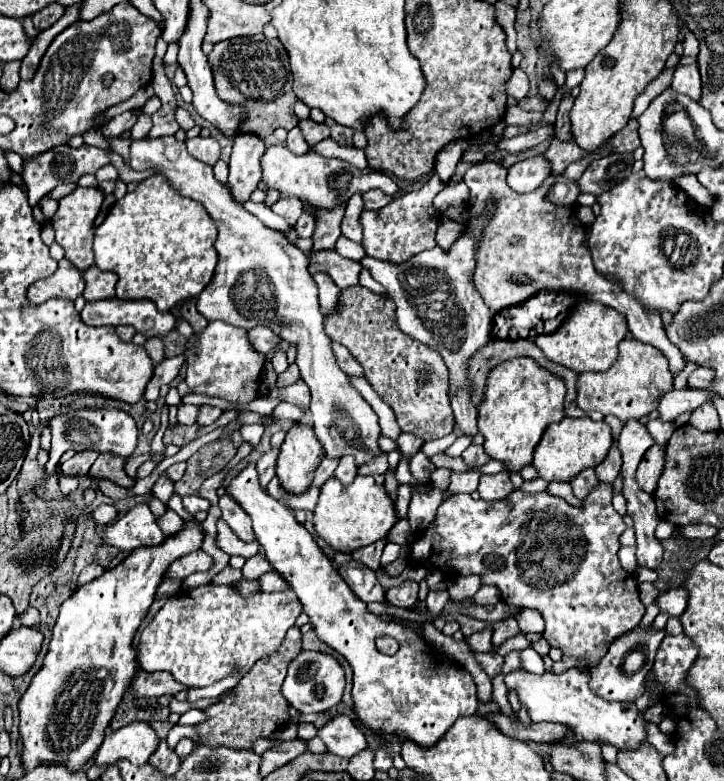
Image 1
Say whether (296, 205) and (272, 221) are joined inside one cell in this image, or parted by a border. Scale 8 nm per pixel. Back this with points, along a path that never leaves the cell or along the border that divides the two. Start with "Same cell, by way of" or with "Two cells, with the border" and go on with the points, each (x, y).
Two cells, with the border (271, 208), (273, 213), (286, 219), (289, 225), (293, 227)

